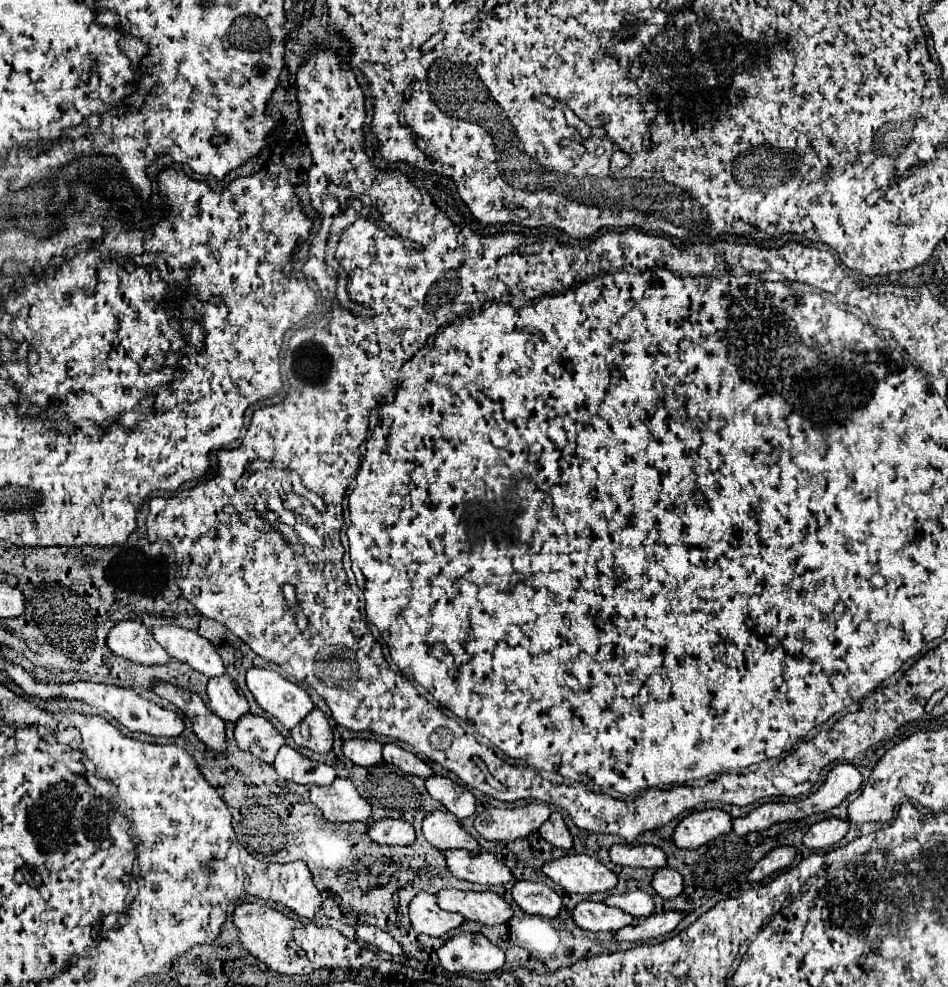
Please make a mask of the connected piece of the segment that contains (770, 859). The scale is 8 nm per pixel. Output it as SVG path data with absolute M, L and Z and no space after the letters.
M777 847L771 853L767 853L761 861L763 861L763 877L781 871L785 867L789 867L795 859L795 847Z

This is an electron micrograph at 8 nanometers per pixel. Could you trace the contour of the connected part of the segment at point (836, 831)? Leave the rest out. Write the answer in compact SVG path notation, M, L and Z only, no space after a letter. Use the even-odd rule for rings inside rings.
M829 817L823 821L817 821L809 827L809 831L803 837L803 845L809 847L811 851L821 851L835 847L849 831L849 821L847 819L837 819Z

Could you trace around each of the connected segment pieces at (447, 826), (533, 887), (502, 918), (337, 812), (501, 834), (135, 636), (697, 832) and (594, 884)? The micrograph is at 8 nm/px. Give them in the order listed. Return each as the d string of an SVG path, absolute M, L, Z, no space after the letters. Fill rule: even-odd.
M441 811L429 813L423 821L423 835L439 851L465 849L471 855L479 855L481 851L479 843L469 833L463 831L459 821L455 821L451 813L441 813Z
M517 881L511 893L513 893L515 903L531 915L543 915L543 917L553 919L561 911L561 897L545 883Z
M443 889L437 895L437 903L441 909L449 913L459 913L467 921L477 921L483 925L499 925L513 917L511 905L491 891L475 893L475 891Z
M337 777L333 785L309 787L311 803L315 803L323 817L331 823L353 823L369 821L371 805L357 793L355 785L349 779Z
M545 803L513 809L485 809L475 817L475 831L487 841L515 841L535 833L549 815L551 809Z
M119 621L107 635L107 647L115 655L119 655L127 661L133 661L137 665L165 665L171 659L167 655L167 651L153 639L153 633L147 627L143 627L141 623L135 623L135 621Z
M701 809L679 821L673 843L679 849L697 849L707 841L731 831L731 817L721 809Z
M565 855L547 861L543 873L567 893L607 893L617 885L617 875L589 855Z

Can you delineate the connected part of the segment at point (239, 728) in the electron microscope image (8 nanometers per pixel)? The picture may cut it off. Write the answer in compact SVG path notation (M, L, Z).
M245 715L235 725L235 739L239 749L253 753L265 763L273 763L277 751L285 745L283 735L265 719L259 715Z

